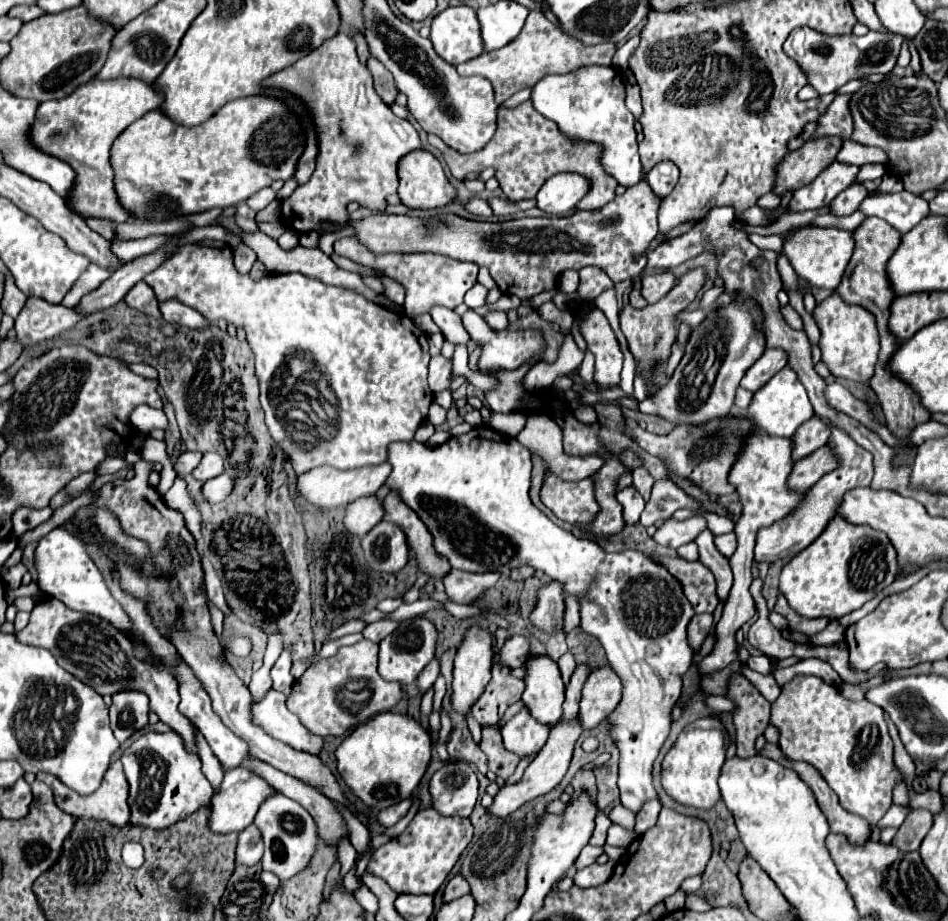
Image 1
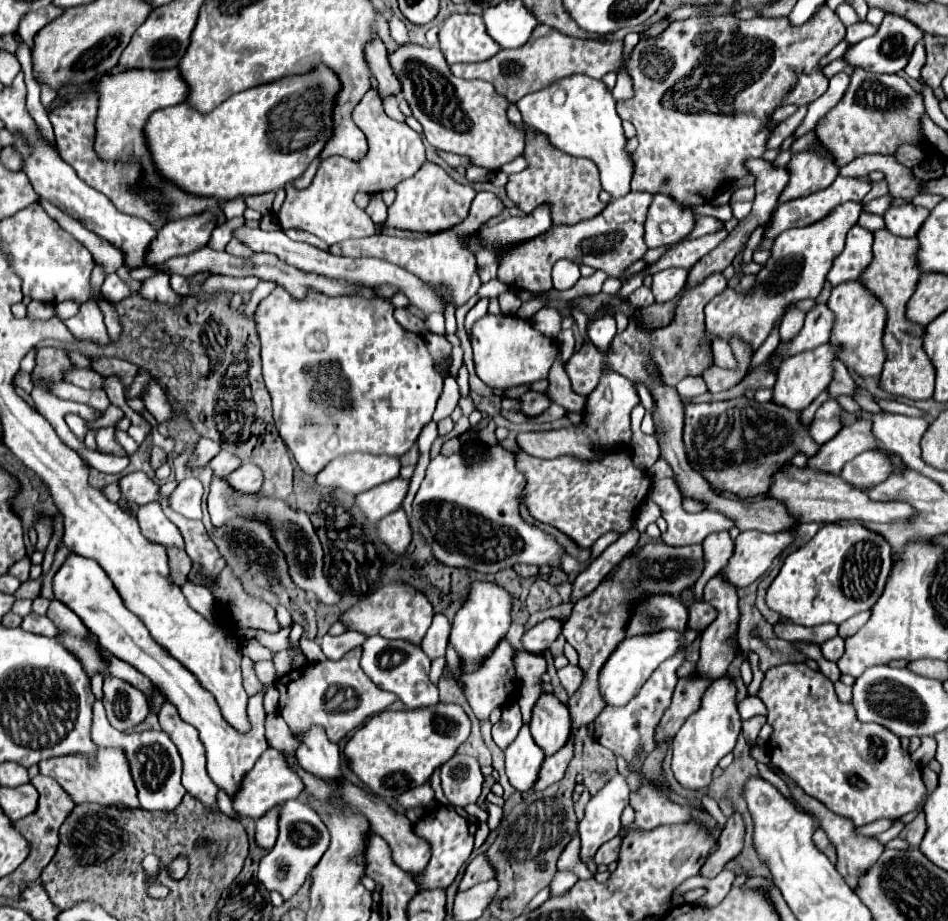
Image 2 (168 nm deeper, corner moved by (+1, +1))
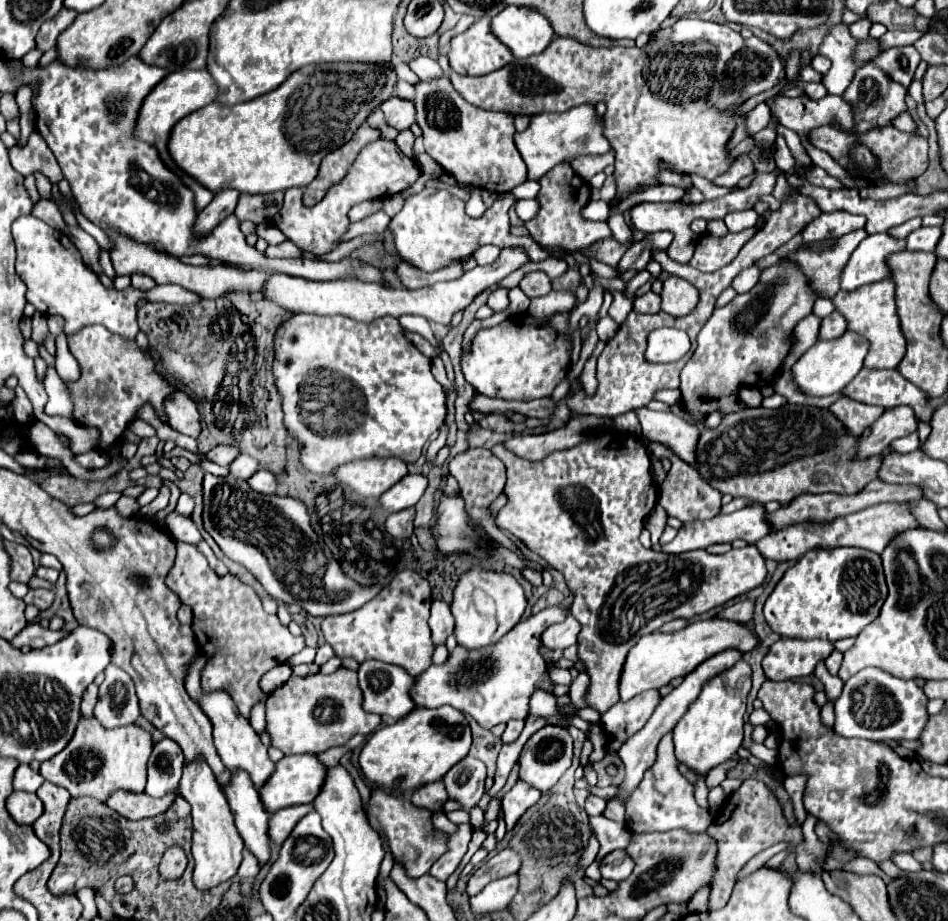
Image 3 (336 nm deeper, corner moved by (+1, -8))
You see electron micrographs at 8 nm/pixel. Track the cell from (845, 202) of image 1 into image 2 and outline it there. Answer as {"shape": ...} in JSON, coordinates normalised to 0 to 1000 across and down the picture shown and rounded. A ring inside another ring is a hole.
{"shape":[[[895,218],[880,225],[880,229],[876,229],[873,236],[865,238],[865,242],[857,242],[846,249],[831,249],[821,255],[814,266],[814,279],[800,296],[800,307],[789,322],[776,320],[772,318],[772,314],[766,314],[745,331],[743,340],[747,370],[751,370],[751,364],[759,364],[764,368],[768,368],[770,364],[781,364],[795,379],[800,379],[816,355],[816,349],[825,342],[827,331],[842,325],[861,325],[869,312],[871,296],[878,290],[878,281],[888,273],[892,253],[905,240],[907,227],[909,220]]]}

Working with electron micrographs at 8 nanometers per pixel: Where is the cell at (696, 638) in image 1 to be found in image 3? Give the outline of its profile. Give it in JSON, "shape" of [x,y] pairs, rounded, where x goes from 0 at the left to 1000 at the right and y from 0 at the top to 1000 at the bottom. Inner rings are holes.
{"shape":[[[787,649],[776,656],[770,656],[757,669],[766,673],[774,673],[774,675],[791,675],[795,671],[795,651]]]}

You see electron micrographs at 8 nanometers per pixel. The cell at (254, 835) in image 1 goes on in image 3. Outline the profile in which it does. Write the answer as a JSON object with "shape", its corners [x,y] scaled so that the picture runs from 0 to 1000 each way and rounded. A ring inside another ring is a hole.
{"shape":[[[319,873],[319,875],[297,877],[297,879],[289,882],[287,888],[285,888],[285,908],[287,908],[287,914],[291,919],[295,919],[306,908],[306,903],[316,893],[316,888],[321,888],[329,879],[331,879],[331,873]]]}

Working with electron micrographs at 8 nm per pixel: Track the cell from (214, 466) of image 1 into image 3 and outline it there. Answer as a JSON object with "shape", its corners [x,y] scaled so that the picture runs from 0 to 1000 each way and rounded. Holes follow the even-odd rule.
{"shape":[[[253,493],[253,495],[243,504],[243,517],[257,519],[257,521],[262,521],[270,510],[272,510],[272,502],[270,502],[266,495],[262,495],[262,493]]]}

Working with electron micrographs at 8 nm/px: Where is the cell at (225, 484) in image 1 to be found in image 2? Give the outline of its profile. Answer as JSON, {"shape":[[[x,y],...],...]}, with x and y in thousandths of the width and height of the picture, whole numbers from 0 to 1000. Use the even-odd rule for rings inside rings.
{"shape":[[[255,505],[249,511],[245,511],[243,516],[236,518],[238,524],[243,527],[243,531],[251,533],[251,535],[259,535],[266,537],[274,531],[276,524],[276,511],[270,505]]]}

